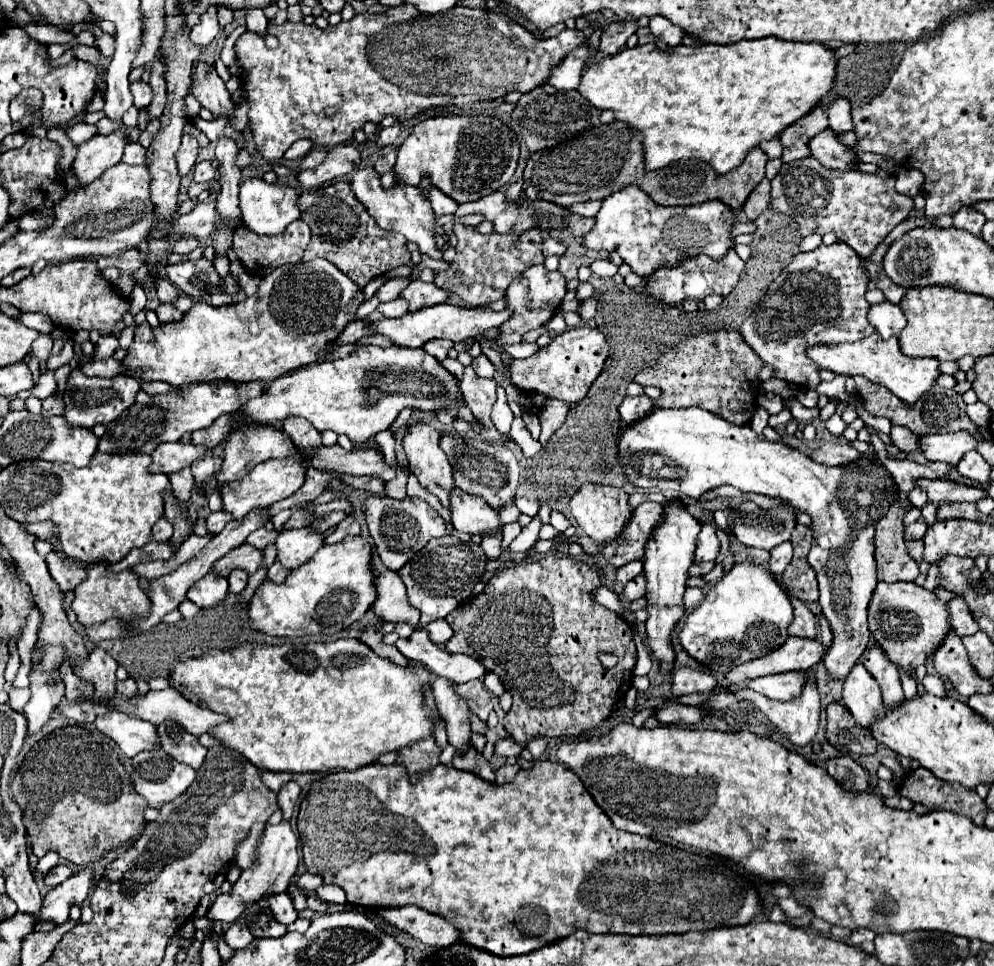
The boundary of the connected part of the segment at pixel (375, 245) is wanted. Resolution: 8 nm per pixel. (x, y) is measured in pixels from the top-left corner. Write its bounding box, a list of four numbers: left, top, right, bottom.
[298,182,416,288]

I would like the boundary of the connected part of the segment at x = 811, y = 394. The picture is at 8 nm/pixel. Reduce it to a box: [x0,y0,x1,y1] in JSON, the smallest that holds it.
[796,389,819,408]

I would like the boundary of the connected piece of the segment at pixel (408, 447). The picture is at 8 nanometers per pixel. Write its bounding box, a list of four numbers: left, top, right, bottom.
[402,422,454,506]

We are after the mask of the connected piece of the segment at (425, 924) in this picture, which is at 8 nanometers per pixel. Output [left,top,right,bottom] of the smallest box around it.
[378,906,462,948]

